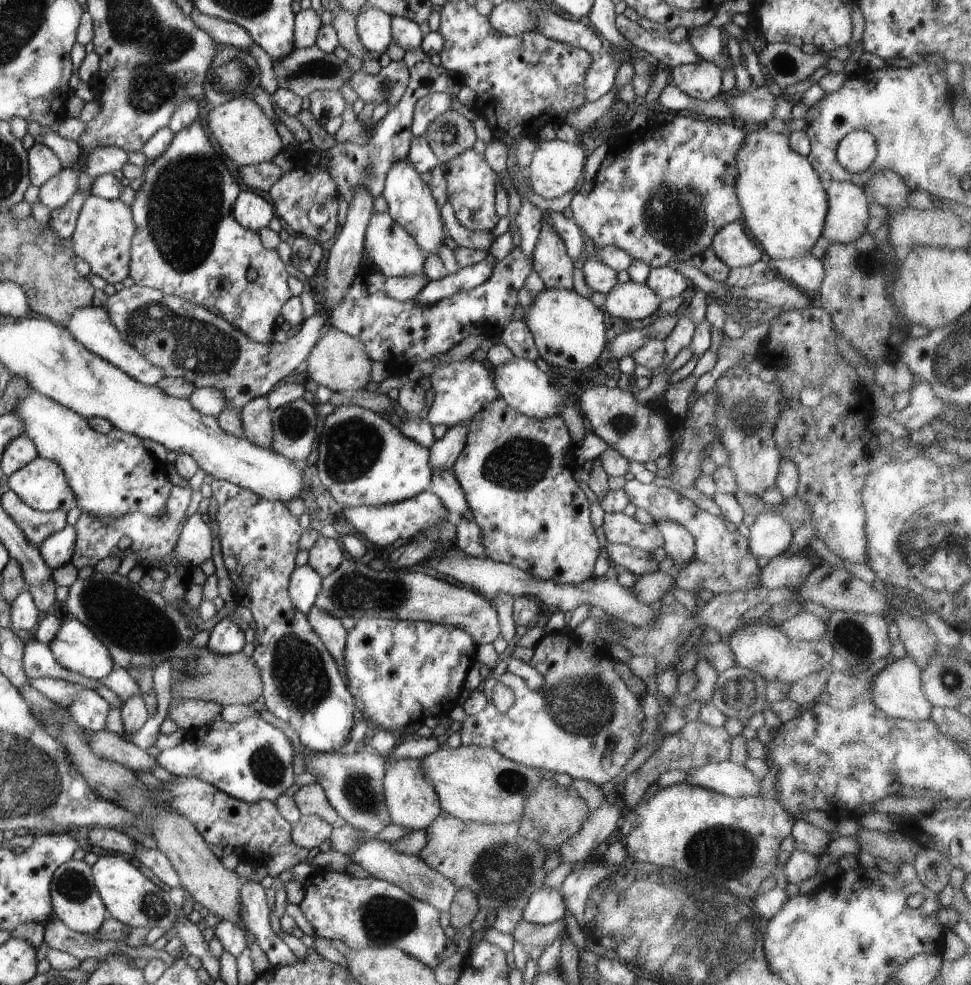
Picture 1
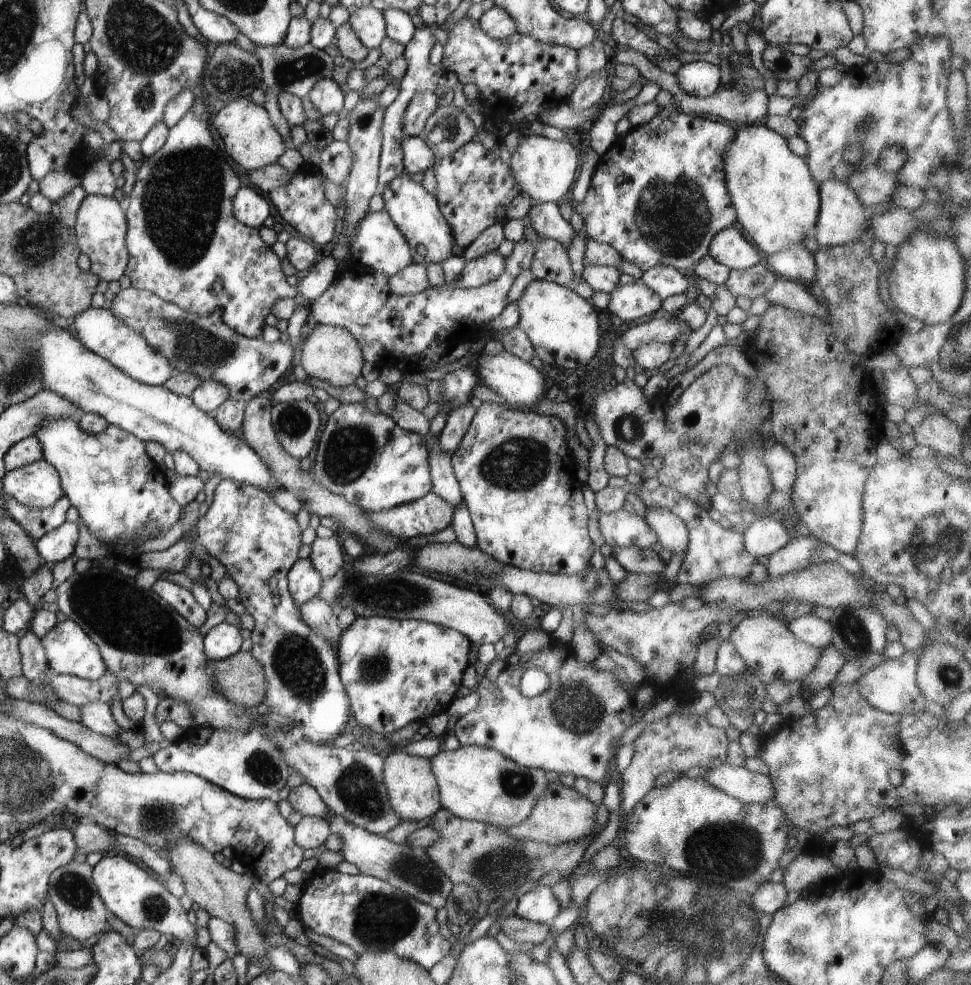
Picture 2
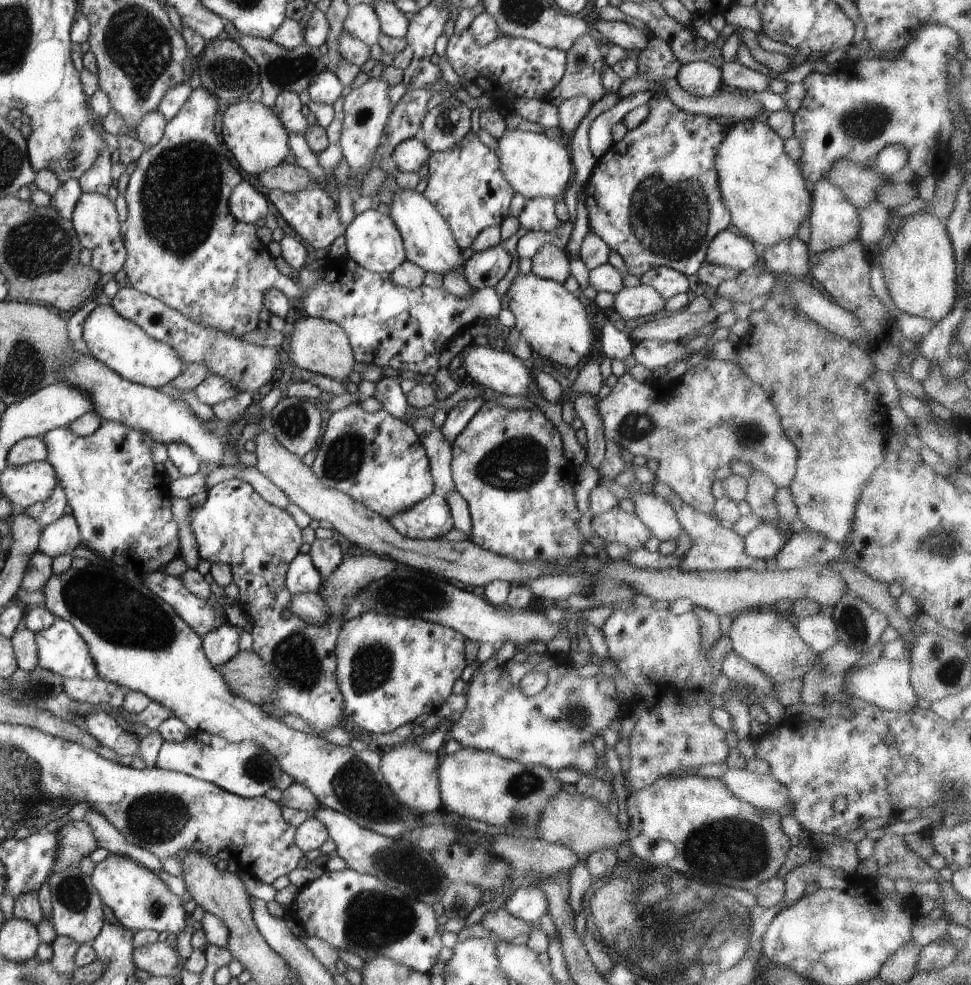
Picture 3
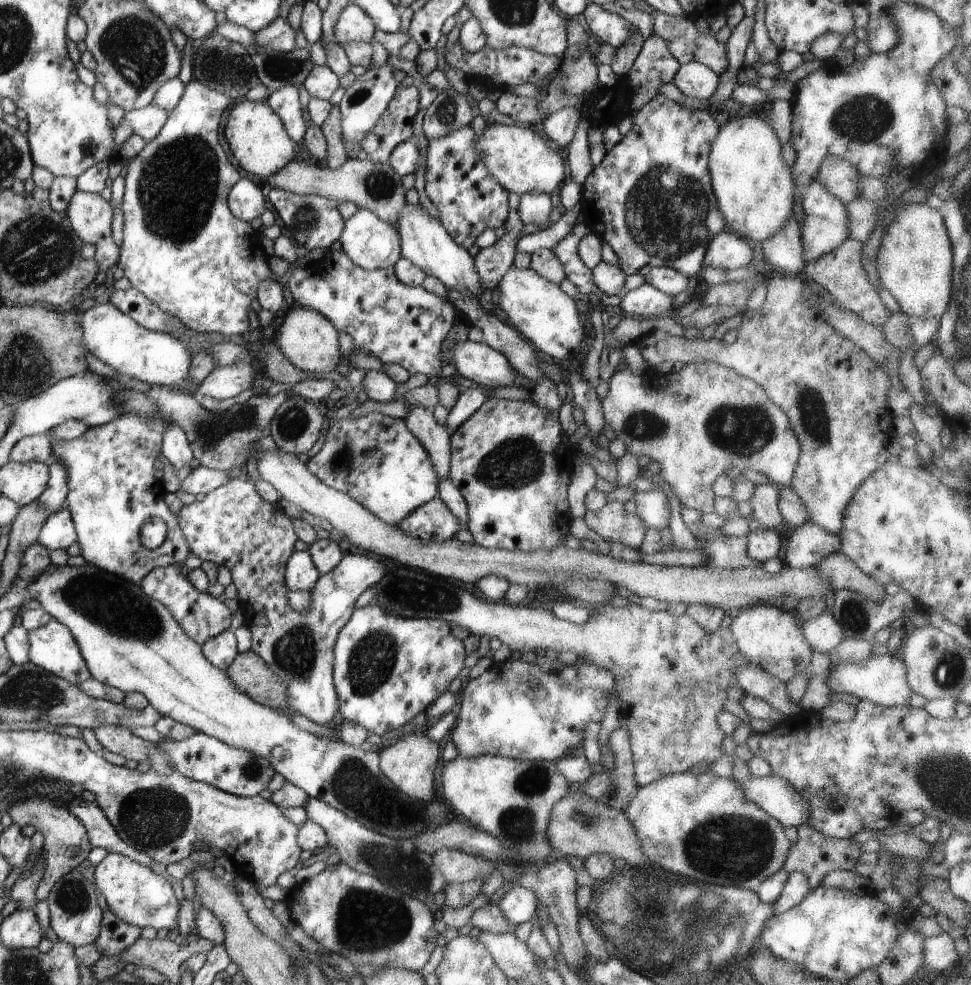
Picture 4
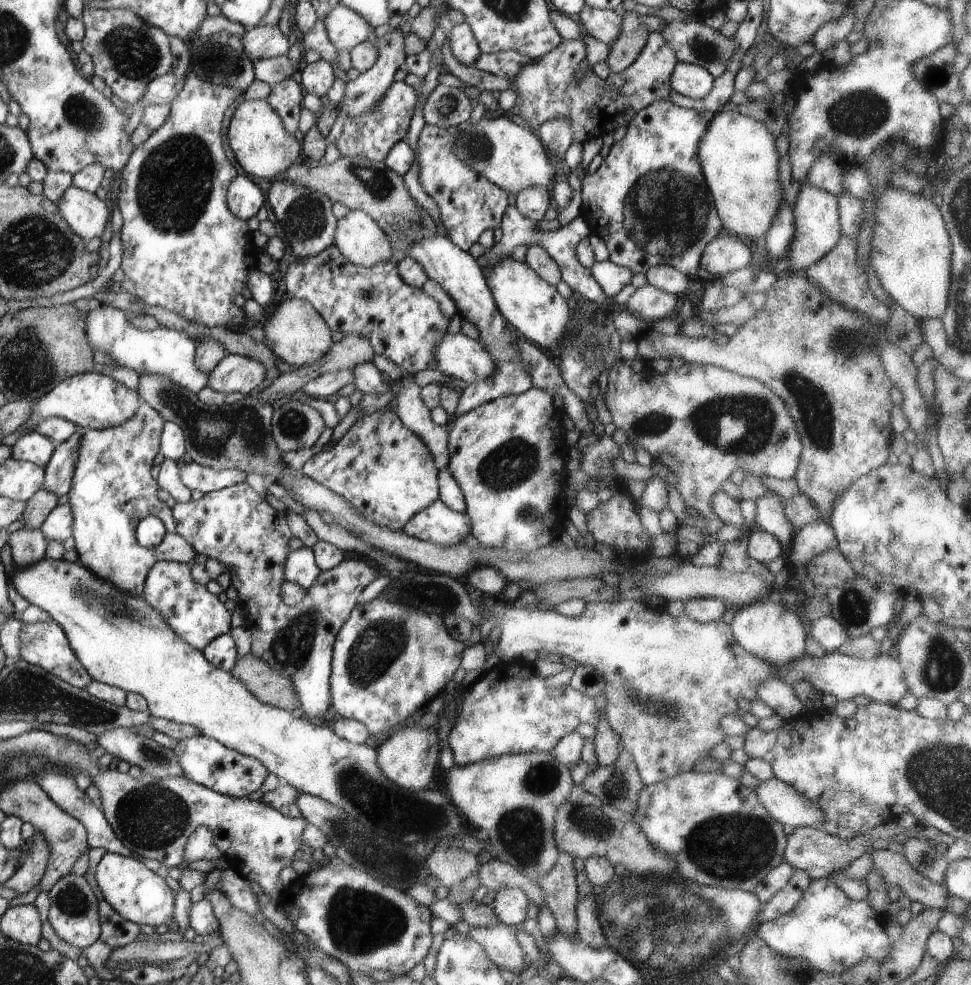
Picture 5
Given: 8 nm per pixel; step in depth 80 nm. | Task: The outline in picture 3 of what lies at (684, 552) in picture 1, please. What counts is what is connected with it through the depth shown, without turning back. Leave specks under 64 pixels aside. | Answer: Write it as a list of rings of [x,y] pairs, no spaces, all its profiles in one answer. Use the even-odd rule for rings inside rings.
[[[653,492],[635,493],[630,497],[635,504],[635,513],[656,538],[661,541],[675,538],[677,541],[683,528],[676,511],[664,497]]]

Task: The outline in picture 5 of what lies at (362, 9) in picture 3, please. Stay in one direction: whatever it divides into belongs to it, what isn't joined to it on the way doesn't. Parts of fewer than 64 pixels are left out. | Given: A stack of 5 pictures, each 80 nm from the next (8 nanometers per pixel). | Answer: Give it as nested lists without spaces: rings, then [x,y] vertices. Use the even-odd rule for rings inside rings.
[[[342,4],[331,8],[323,20],[328,38],[337,50],[352,50],[367,40],[372,32],[370,24],[357,12]]]

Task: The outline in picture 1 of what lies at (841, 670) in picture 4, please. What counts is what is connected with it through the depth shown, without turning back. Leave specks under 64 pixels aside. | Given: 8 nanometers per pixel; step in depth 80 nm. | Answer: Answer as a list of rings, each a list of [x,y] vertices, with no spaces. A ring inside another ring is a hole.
[[[910,656],[889,659],[888,664],[869,680],[872,702],[889,717],[911,721],[923,721],[931,716],[933,704],[928,702],[922,690],[920,665]]]

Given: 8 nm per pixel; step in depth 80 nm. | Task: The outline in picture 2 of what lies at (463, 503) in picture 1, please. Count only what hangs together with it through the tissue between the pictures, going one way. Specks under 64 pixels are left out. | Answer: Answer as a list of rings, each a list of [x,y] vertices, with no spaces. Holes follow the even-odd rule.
[[[431,432],[423,438],[423,442],[429,452],[431,492],[447,500],[453,507],[464,503],[459,482],[451,463],[451,454],[440,446],[439,438]]]

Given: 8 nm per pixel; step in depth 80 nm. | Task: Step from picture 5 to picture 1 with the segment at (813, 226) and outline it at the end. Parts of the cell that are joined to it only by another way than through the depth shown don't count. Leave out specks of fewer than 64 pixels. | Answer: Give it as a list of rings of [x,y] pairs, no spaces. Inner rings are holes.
[[[848,181],[827,184],[827,215],[823,234],[832,243],[848,244],[858,240],[868,224],[868,203],[865,190]]]

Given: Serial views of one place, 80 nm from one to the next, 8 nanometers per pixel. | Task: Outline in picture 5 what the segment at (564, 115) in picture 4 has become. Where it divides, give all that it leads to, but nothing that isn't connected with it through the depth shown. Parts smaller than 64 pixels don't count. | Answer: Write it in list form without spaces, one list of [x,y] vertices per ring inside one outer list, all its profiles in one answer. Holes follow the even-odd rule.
[[[558,117],[544,123],[538,130],[537,137],[545,146],[552,160],[558,161],[573,143],[571,124],[564,117]]]

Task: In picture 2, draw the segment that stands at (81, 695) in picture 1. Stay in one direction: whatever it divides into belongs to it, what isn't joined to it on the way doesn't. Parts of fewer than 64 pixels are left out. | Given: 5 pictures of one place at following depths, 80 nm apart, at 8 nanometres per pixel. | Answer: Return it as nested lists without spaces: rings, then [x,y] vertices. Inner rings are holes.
[[[93,702],[82,705],[80,723],[96,734],[111,738],[116,743],[120,739],[121,728],[118,726],[112,713],[110,705],[105,702]]]

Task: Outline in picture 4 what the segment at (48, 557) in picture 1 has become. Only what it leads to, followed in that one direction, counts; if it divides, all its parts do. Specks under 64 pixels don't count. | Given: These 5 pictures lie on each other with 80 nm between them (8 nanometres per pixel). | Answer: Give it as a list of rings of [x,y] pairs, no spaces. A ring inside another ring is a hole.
[[[64,507],[52,513],[42,525],[37,541],[48,550],[66,550],[77,541],[77,532],[71,517],[71,512]]]

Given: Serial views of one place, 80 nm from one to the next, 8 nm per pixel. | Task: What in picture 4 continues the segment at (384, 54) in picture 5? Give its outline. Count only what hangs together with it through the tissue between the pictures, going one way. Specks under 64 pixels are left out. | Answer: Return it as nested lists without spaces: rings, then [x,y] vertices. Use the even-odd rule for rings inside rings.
[[[388,61],[378,68],[370,67],[364,74],[357,76],[356,80],[345,89],[341,102],[338,104],[341,112],[341,130],[345,141],[359,143],[386,112],[398,86],[394,79],[396,69]]]

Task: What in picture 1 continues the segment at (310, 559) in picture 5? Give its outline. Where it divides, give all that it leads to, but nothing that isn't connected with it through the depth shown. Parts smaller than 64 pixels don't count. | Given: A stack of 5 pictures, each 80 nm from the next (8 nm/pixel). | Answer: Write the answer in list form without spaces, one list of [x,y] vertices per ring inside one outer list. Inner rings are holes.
[[[307,563],[297,566],[289,576],[288,594],[292,604],[306,616],[321,591],[323,578]]]

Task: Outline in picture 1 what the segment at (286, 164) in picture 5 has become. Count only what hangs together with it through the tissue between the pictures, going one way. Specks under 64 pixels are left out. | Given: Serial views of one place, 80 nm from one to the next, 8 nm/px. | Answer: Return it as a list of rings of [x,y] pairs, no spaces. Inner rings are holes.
[[[252,96],[236,97],[227,103],[215,105],[208,114],[206,124],[213,138],[220,144],[222,152],[239,167],[263,162],[270,163],[284,149],[274,123],[254,102]]]

